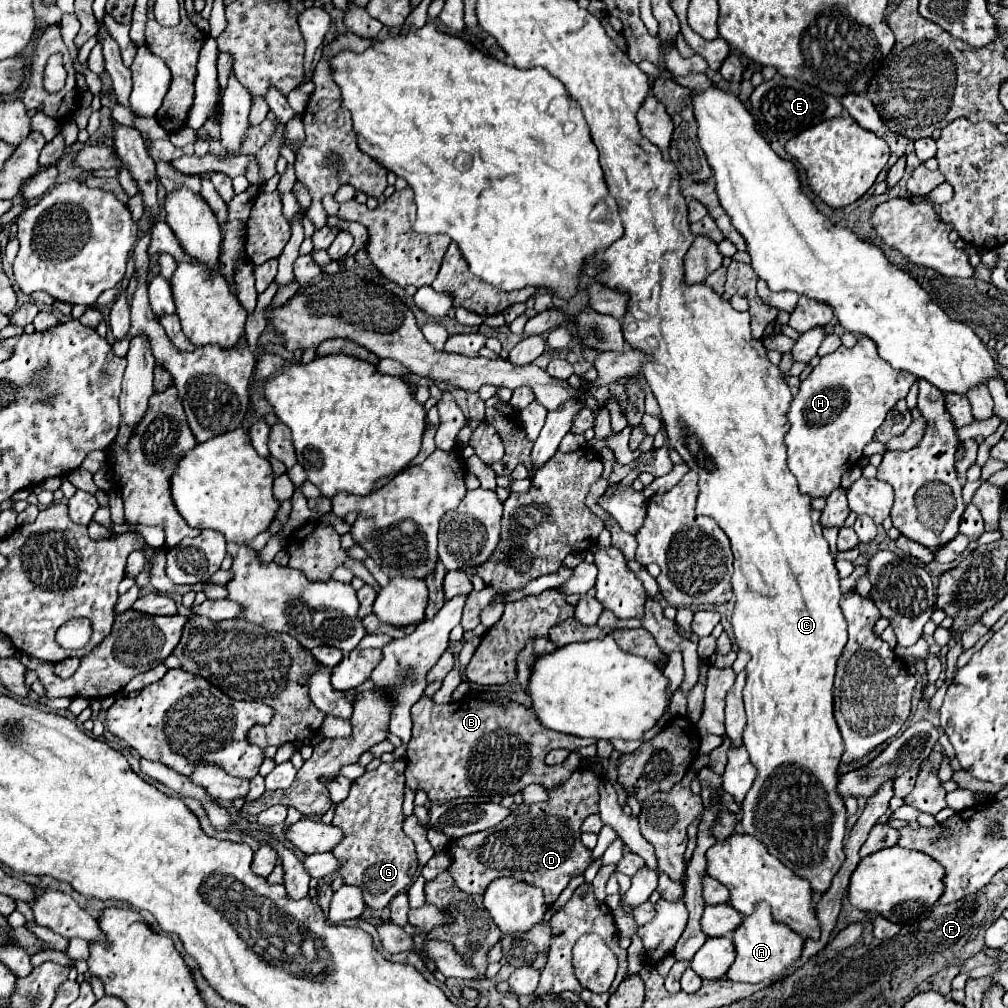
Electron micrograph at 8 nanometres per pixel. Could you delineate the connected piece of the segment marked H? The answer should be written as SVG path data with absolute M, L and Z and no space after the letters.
M859 337L857 345L851 349L841 345L837 351L823 355L821 363L813 367L805 381L801 381L799 393L793 397L787 413L787 419L791 423L791 429L785 435L789 455L787 465L789 471L797 477L801 493L807 493L811 497L827 497L833 489L837 489L841 485L843 473L861 459L865 445L871 443L875 429L883 425L889 409L899 399L907 397L907 391L915 381L917 379L911 373L893 369L887 361L881 361L877 347L873 345L873 341L869 341L869 337Z

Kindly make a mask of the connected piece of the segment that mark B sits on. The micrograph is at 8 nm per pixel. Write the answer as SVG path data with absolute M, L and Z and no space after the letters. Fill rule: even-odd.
M421 697L411 707L411 719L413 739L411 747L407 747L405 787L425 791L431 803L445 803L469 795L513 795L531 783L555 789L579 767L581 757L573 749L595 743L545 729L533 717L533 711L521 703L491 705L481 699L461 699L437 705L431 697ZM559 747L569 749L571 755L561 765L547 767L545 755Z

